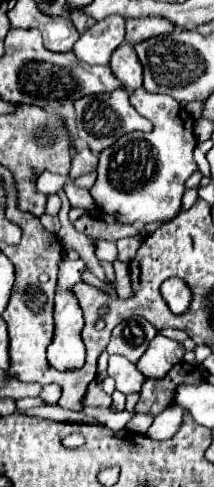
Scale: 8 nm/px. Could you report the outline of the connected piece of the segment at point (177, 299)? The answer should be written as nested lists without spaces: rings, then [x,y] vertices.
[[[167,279],[163,285],[161,285],[161,293],[163,293],[163,299],[167,301],[169,309],[175,313],[175,315],[181,315],[189,309],[191,305],[191,299],[193,299],[193,293],[191,289],[185,285],[185,281],[181,279]]]

